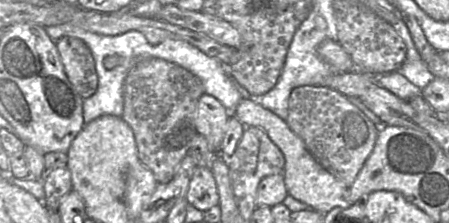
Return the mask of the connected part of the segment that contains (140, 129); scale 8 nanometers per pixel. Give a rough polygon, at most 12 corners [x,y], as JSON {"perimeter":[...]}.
{"perimeter":[[161,58],[123,84],[121,118],[158,183],[187,155],[202,81]]}

